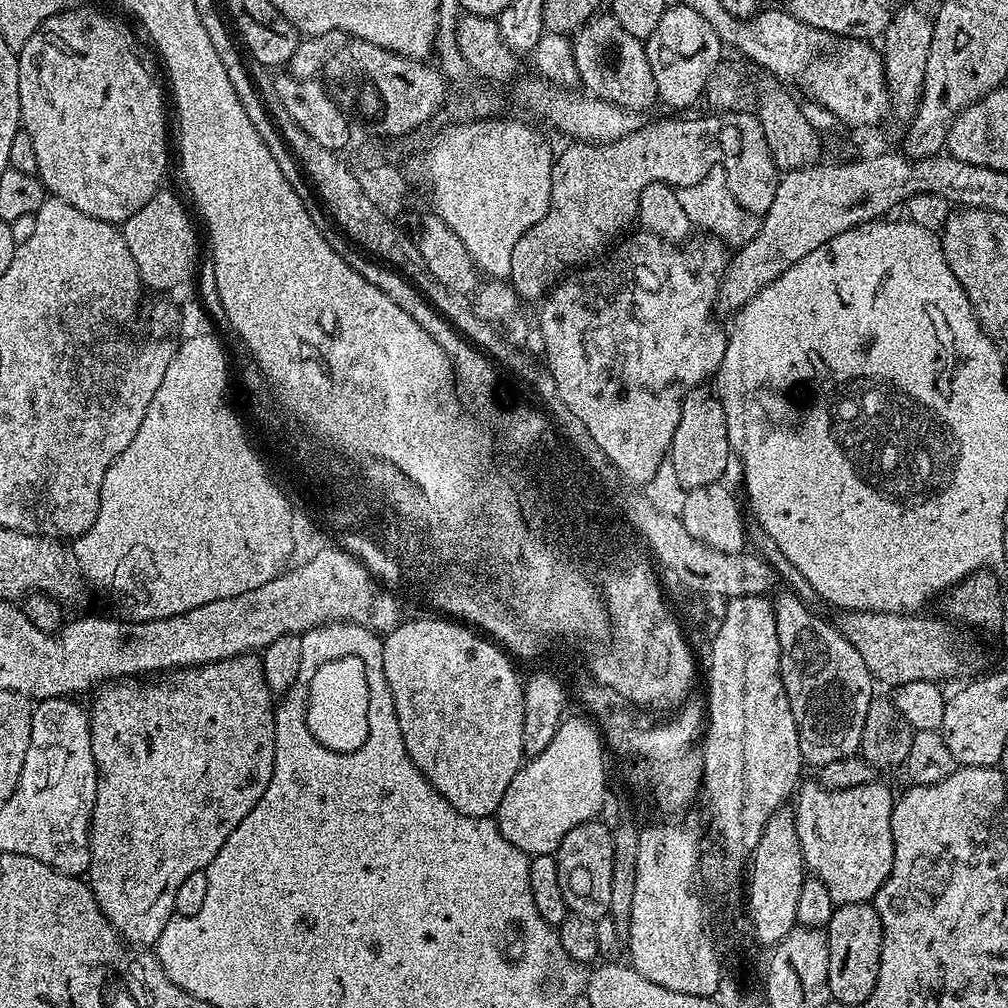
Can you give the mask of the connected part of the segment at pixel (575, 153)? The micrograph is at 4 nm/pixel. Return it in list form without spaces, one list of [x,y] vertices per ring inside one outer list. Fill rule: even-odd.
[[[716,110],[708,114],[712,116],[692,116],[689,120],[646,122],[638,130],[609,144],[569,143],[569,148],[561,156],[559,153],[552,165],[552,201],[548,213],[522,234],[514,246],[508,280],[517,297],[523,301],[539,301],[547,297],[553,285],[569,270],[595,261],[621,235],[619,232],[637,219],[640,195],[651,183],[668,184],[676,190],[692,187],[706,177],[708,168],[719,165],[734,177],[734,195],[739,206],[763,218],[770,210],[770,202],[774,202],[778,169],[764,141],[758,116],[751,111],[736,111]]]

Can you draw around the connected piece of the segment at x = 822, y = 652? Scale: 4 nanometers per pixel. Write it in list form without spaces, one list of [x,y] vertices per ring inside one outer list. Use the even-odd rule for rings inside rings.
[[[784,590],[780,597],[772,600],[772,610],[778,626],[778,646],[780,647],[780,677],[798,726],[798,746],[800,758],[805,765],[813,764],[819,770],[826,762],[846,758],[859,753],[862,742],[862,726],[866,723],[866,710],[874,699],[874,681],[866,662],[862,662],[858,650],[846,642],[846,638],[836,628],[835,623],[815,616],[813,609],[804,604],[791,590]]]

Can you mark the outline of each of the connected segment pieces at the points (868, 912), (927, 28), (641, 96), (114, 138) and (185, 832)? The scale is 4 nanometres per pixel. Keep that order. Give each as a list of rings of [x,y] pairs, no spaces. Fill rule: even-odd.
[[[871,903],[833,907],[826,933],[829,944],[829,994],[840,1004],[858,1006],[870,994],[880,976],[884,931],[880,913]]]
[[[908,4],[897,7],[892,21],[886,26],[882,37],[884,58],[884,82],[888,85],[891,103],[900,112],[915,113],[923,94],[923,79],[926,78],[926,60],[930,53],[932,23],[929,13]]]
[[[597,14],[581,26],[572,40],[574,62],[578,66],[580,84],[585,93],[594,95],[600,100],[610,102],[614,106],[622,106],[626,110],[647,113],[648,107],[657,103],[656,83],[650,70],[648,55],[644,49],[645,41],[634,38],[622,30],[622,26],[610,14]]]
[[[77,6],[70,8],[66,12],[59,12],[42,22],[34,34],[18,50],[18,98],[20,99],[20,122],[23,131],[30,134],[30,139],[34,142],[34,151],[38,157],[38,170],[35,175],[39,176],[44,183],[45,189],[55,199],[70,202],[82,214],[90,214],[90,218],[98,218],[106,221],[107,224],[119,225],[128,220],[150,198],[154,198],[156,192],[161,191],[164,180],[164,171],[168,168],[168,128],[164,125],[164,100],[160,97],[160,88],[152,81],[150,73],[144,69],[142,61],[136,57],[134,49],[128,45],[128,40],[124,37],[124,32],[108,16],[103,16],[100,12],[95,12],[92,8]]]
[[[249,654],[229,660],[215,660],[213,664],[202,664],[198,668],[182,668],[163,678],[153,679],[156,680],[153,684],[136,684],[140,682],[132,678],[123,682],[108,682],[91,697],[88,725],[90,746],[94,750],[96,763],[96,797],[92,811],[90,866],[86,876],[99,908],[127,943],[143,948],[155,945],[166,923],[175,916],[174,896],[178,894],[178,888],[186,878],[190,878],[190,874],[207,869],[218,850],[222,850],[222,842],[226,842],[226,838],[238,830],[238,822],[242,822],[242,818],[246,818],[246,814],[258,806],[262,794],[266,794],[266,786],[270,786],[270,774],[274,774],[276,708],[274,693],[266,682],[260,661],[259,655]]]

